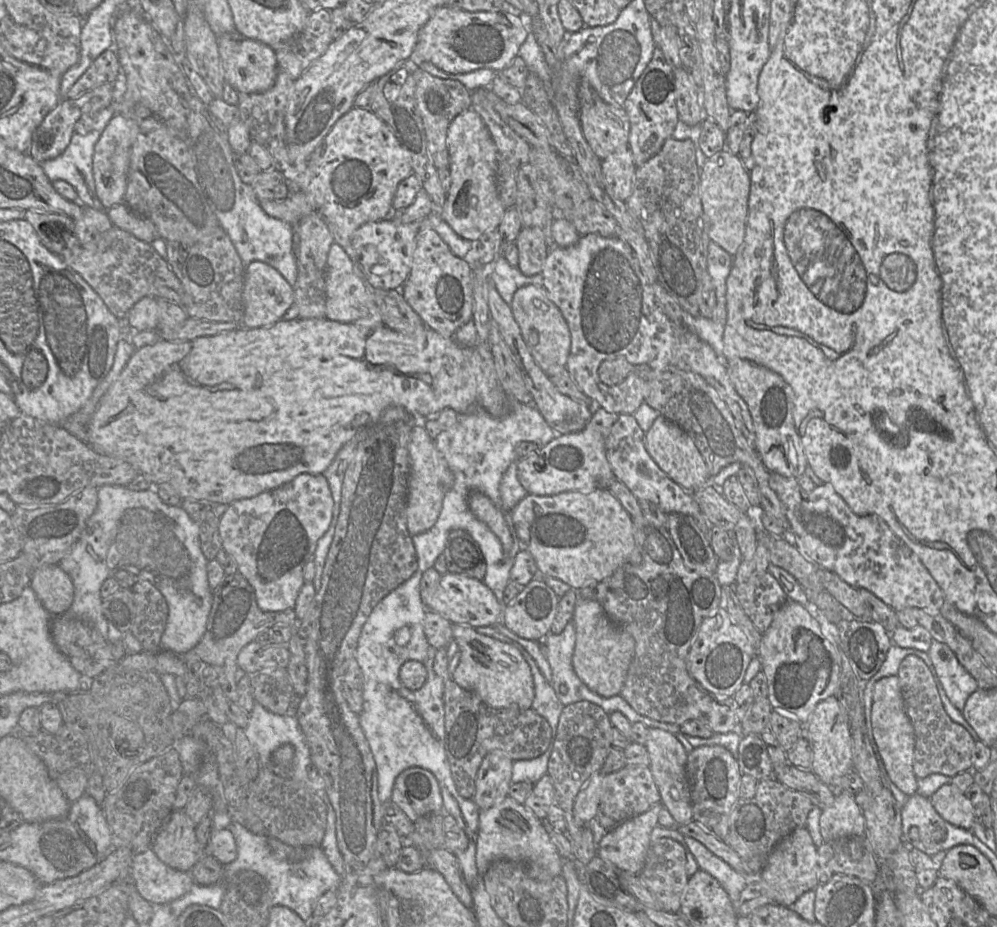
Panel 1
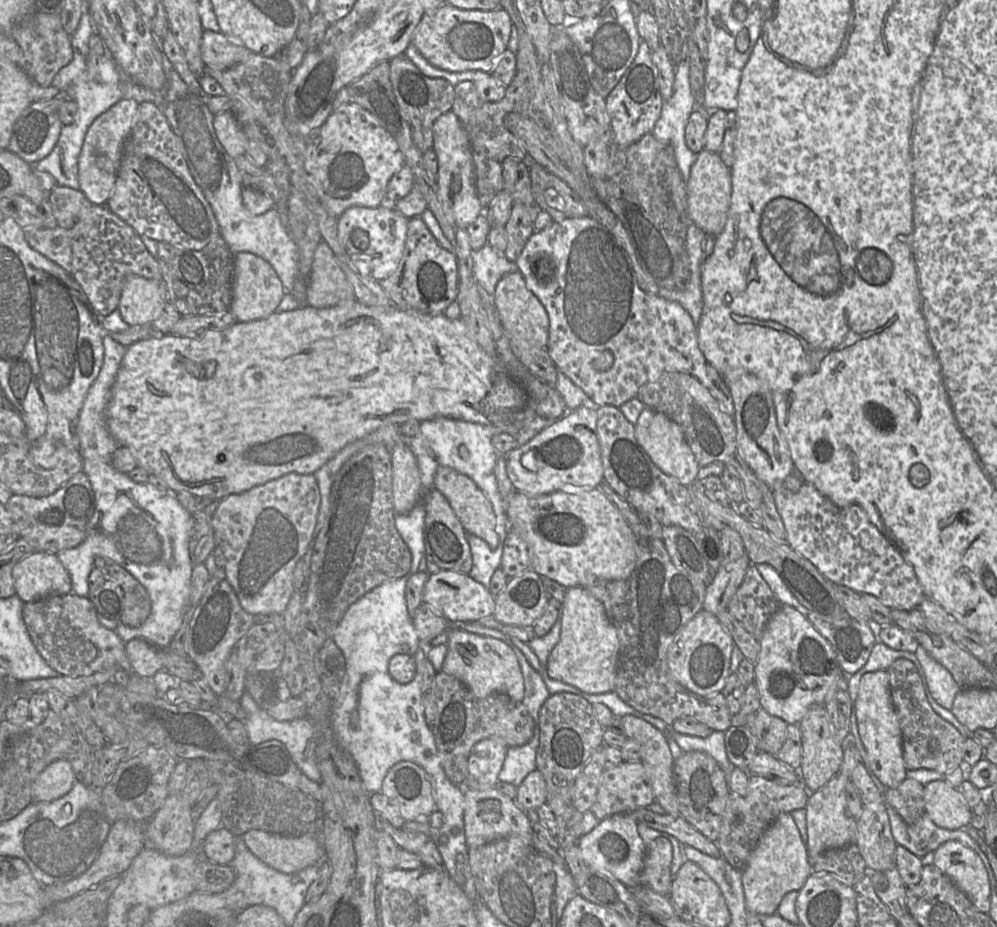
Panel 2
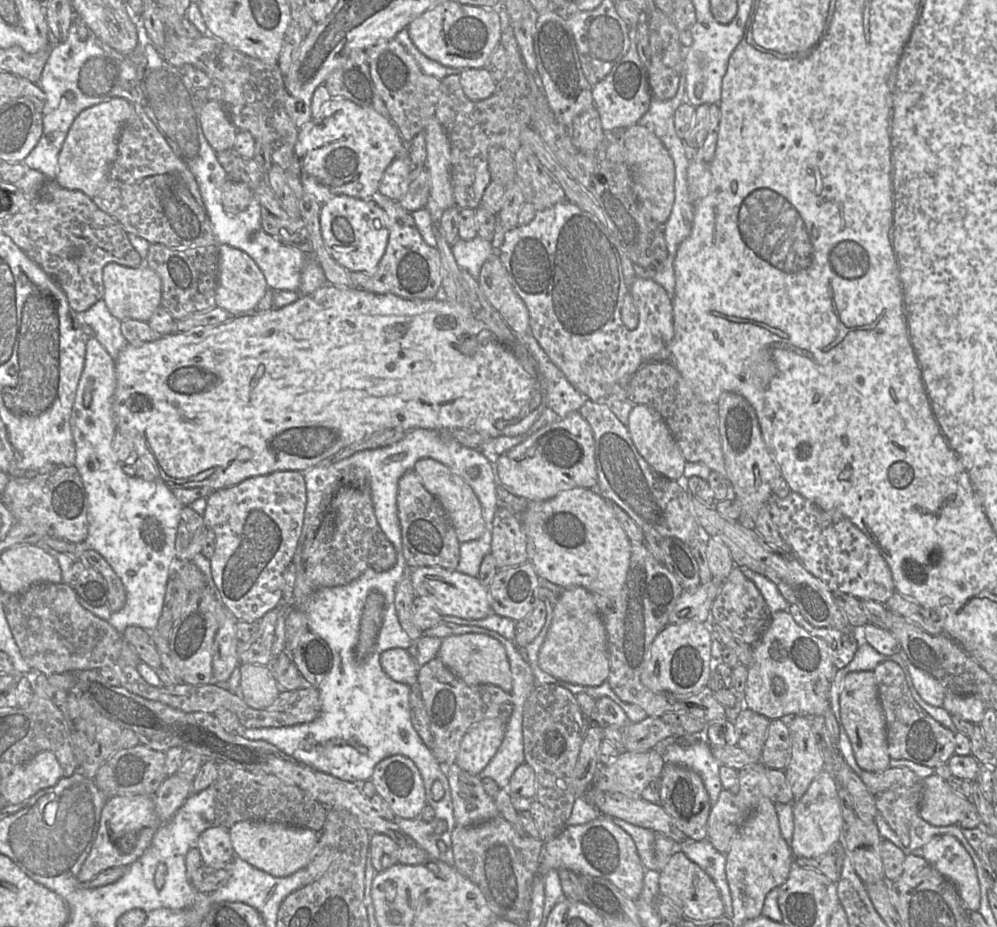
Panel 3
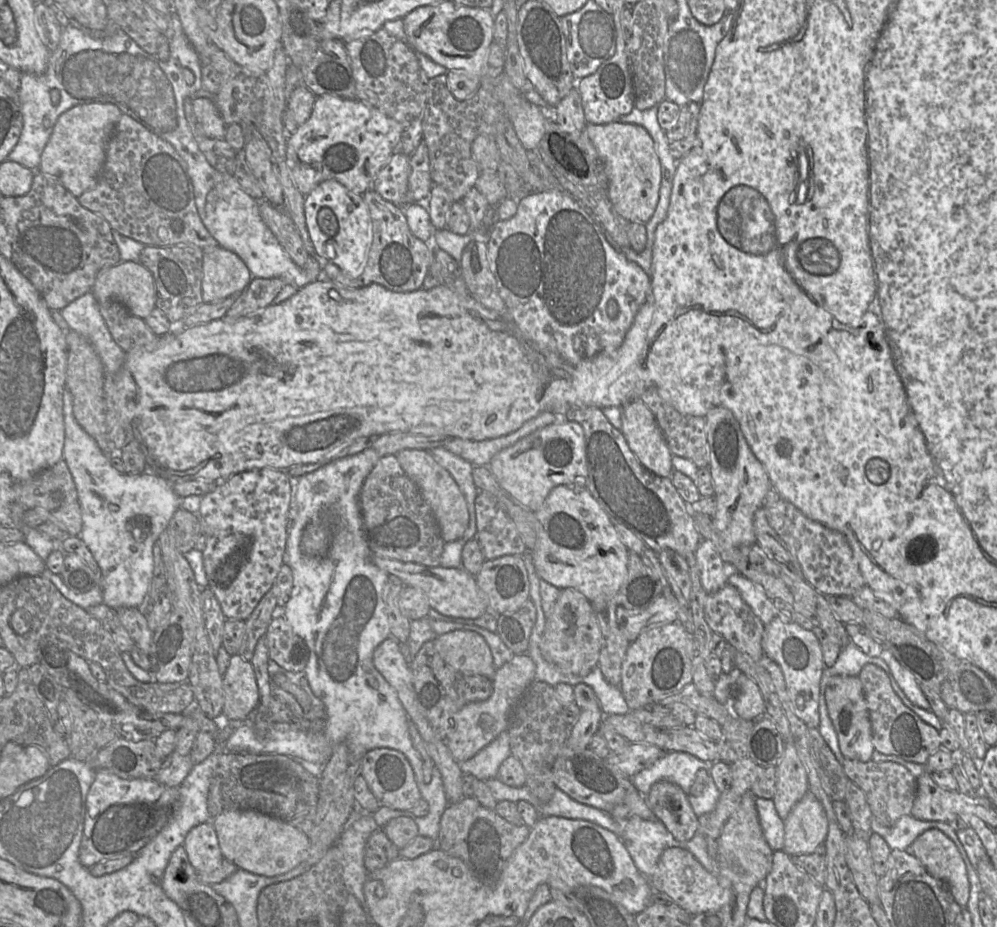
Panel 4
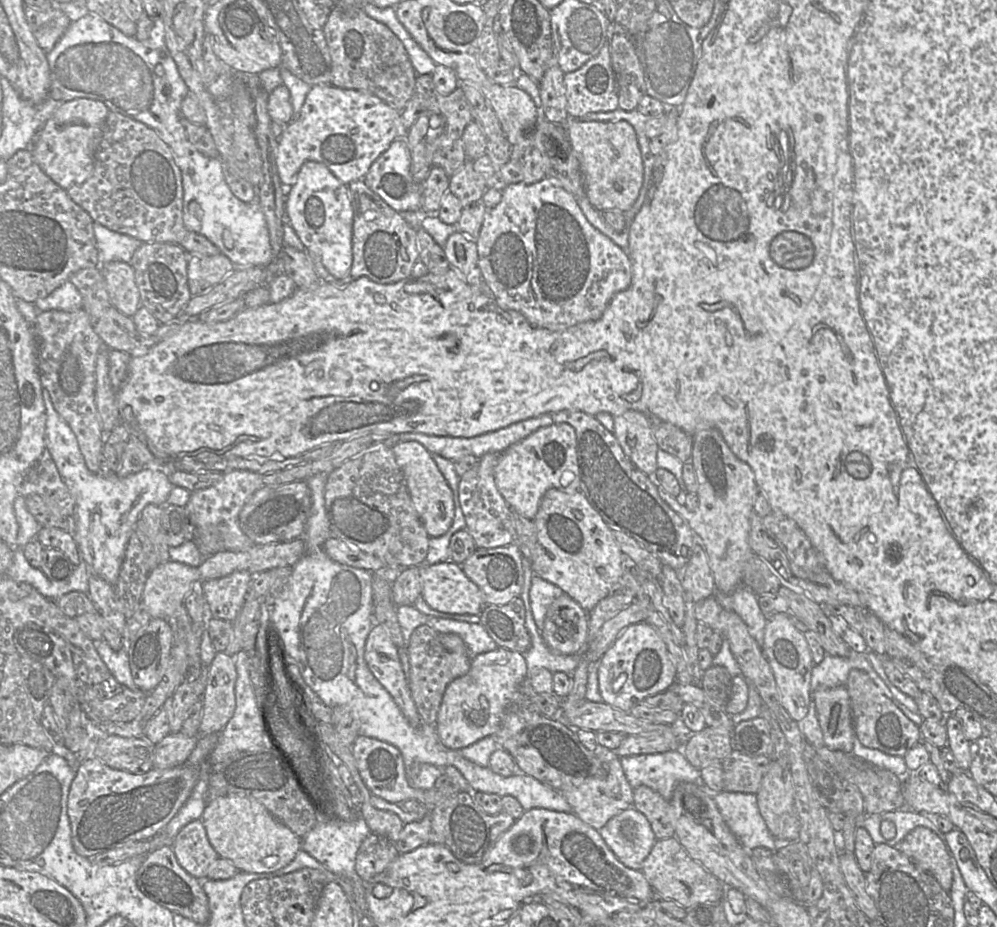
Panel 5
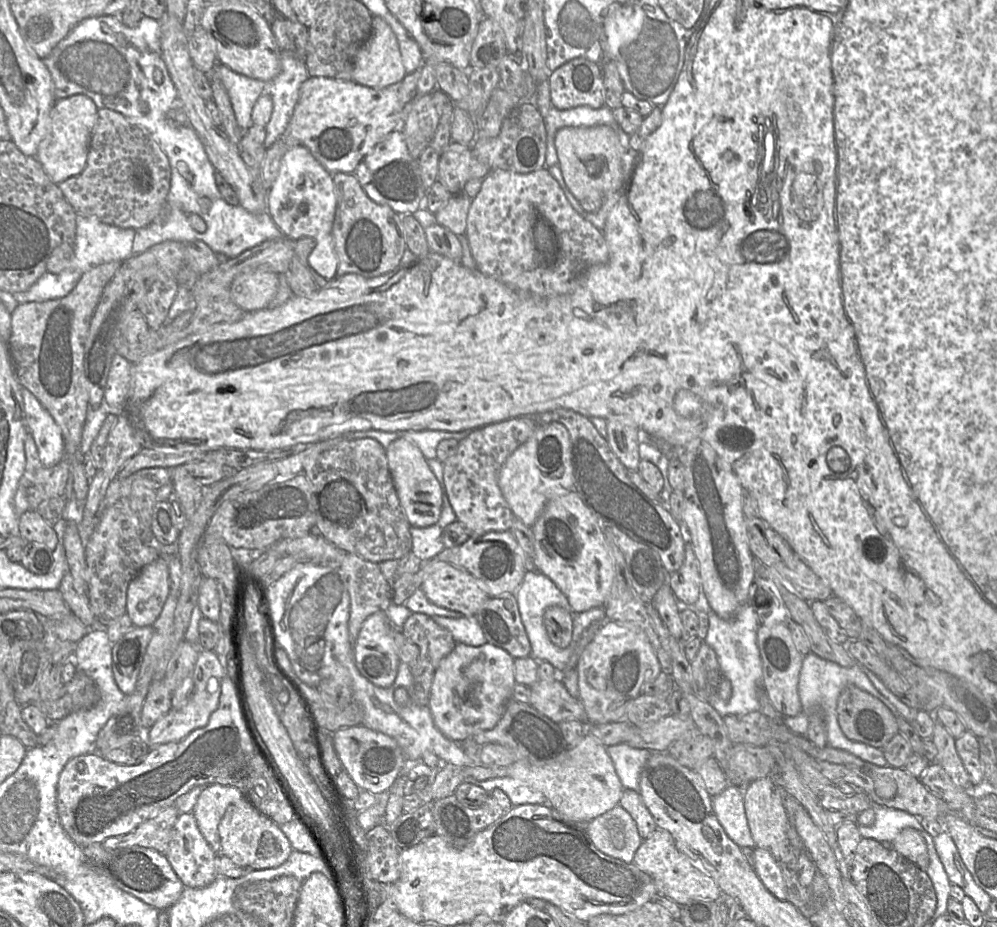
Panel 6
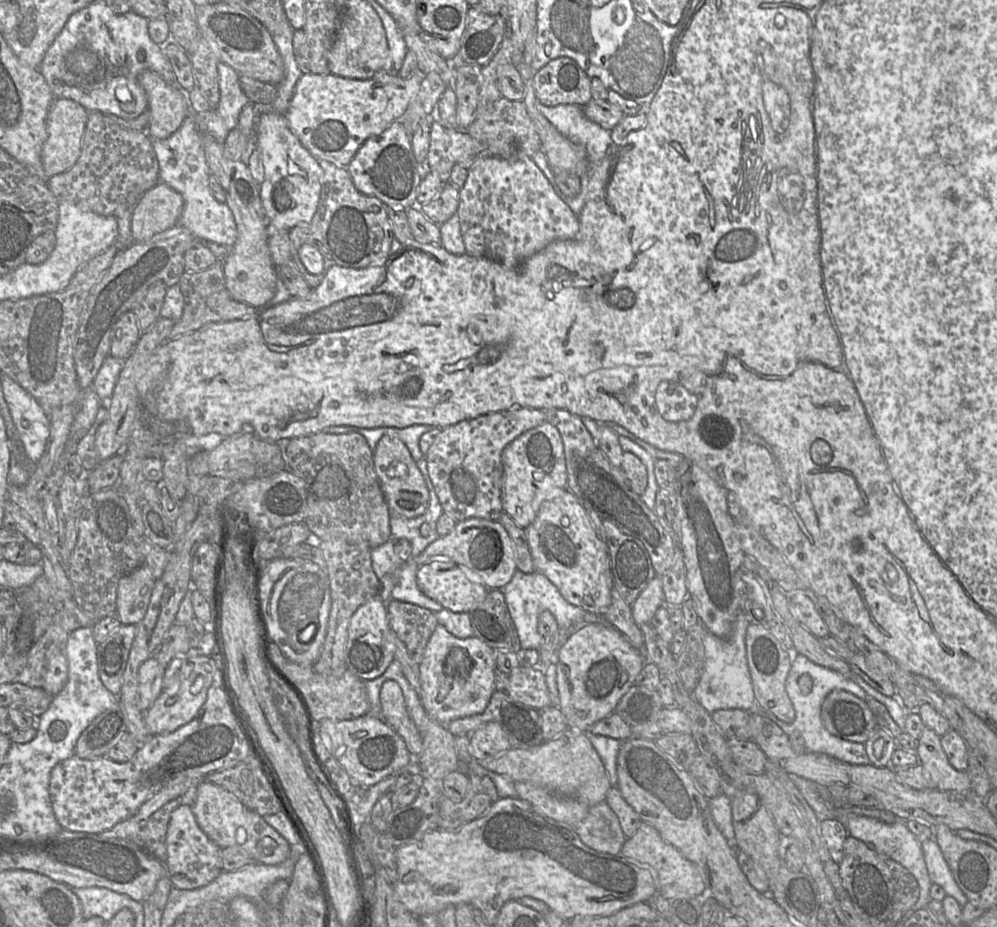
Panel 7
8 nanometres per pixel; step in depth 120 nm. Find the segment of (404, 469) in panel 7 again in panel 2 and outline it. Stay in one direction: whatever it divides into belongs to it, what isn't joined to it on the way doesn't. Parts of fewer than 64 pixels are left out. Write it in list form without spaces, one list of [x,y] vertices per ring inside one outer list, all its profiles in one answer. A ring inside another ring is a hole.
[[[439,466],[434,476],[433,487],[446,498],[466,533],[485,540],[492,550],[498,548],[503,550],[503,545],[499,543],[498,535],[495,531],[496,517],[492,505],[469,477],[453,468]]]

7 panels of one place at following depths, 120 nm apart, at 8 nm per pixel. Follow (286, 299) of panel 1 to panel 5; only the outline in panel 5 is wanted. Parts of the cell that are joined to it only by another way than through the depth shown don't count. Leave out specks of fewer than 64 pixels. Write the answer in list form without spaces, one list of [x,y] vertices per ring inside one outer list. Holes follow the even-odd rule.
[[[223,254],[214,256],[190,255],[187,276],[192,296],[220,283],[236,266]]]

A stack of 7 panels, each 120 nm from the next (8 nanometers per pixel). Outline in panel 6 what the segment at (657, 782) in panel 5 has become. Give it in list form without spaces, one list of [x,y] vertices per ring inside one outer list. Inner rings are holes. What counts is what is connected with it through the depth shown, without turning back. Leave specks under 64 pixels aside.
[[[626,743],[608,746],[606,749],[623,787],[638,791],[641,771],[653,752]]]

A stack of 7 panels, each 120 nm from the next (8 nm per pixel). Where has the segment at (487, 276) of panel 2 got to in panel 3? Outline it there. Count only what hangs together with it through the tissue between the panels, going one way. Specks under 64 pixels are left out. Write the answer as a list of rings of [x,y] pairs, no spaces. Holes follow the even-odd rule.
[[[479,236],[468,241],[459,239],[451,245],[451,251],[460,268],[476,279],[485,261],[497,253],[491,242]]]

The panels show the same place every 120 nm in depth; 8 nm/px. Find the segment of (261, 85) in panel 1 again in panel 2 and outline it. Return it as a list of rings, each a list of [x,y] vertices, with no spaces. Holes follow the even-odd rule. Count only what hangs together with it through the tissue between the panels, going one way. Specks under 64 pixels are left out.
[[[204,30],[201,56],[206,68],[224,70],[245,60],[250,52],[246,47],[229,39],[221,32]]]

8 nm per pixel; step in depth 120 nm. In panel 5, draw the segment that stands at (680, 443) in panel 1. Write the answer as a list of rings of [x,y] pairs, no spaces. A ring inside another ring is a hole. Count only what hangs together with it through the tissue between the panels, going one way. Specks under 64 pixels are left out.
[[[637,410],[616,415],[613,433],[628,459],[642,472],[654,477],[659,446],[649,416]]]

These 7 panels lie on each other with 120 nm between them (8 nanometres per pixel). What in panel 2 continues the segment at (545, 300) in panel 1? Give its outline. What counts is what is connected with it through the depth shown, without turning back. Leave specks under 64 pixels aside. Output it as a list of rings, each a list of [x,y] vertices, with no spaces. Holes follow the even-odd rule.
[[[519,272],[504,275],[492,295],[502,325],[508,335],[517,338],[522,346],[546,349],[549,337],[549,318],[540,300],[526,287]]]

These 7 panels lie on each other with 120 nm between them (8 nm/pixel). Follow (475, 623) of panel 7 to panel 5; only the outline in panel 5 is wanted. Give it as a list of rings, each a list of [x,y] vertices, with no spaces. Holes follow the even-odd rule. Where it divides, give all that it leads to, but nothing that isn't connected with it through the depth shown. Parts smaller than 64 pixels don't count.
[[[520,597],[504,605],[487,604],[480,614],[481,625],[498,647],[522,654],[531,646],[525,619],[526,609]]]

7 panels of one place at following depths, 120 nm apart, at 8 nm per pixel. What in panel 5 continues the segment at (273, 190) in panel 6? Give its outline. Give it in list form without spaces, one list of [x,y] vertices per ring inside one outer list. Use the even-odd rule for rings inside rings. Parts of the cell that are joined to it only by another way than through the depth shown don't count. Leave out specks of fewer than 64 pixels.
[[[305,162],[297,182],[287,188],[285,215],[307,250],[320,253],[324,267],[336,279],[345,278],[351,269],[353,207],[347,185],[339,181],[323,164]]]

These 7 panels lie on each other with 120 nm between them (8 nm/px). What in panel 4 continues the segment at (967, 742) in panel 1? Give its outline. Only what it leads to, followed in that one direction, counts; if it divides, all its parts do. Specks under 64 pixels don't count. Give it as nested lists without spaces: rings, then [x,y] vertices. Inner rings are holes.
[[[866,664],[858,674],[862,683],[870,722],[872,742],[876,751],[925,765],[931,755],[941,749],[939,730],[925,723],[909,709],[891,685],[889,674],[875,664]]]

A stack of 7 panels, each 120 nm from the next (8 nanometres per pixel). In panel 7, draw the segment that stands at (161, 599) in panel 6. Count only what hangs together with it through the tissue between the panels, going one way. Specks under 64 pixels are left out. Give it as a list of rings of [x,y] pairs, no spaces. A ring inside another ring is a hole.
[[[141,566],[120,579],[115,614],[121,624],[136,625],[143,620],[156,581],[150,568]]]

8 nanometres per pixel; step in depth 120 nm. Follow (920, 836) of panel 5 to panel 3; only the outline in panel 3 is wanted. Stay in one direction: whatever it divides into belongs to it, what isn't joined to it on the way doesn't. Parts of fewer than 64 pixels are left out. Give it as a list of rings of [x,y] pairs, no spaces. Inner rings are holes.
[[[941,834],[934,836],[922,851],[922,858],[956,886],[965,905],[978,911],[981,905],[981,890],[977,871],[962,844],[951,835]]]

